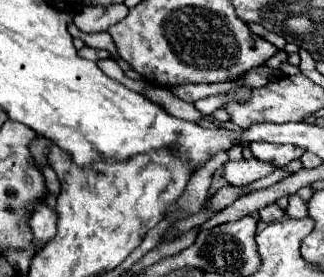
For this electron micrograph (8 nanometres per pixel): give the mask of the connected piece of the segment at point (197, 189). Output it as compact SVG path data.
M218 153L214 159L210 159L202 169L198 169L190 177L190 183L188 183L186 191L184 191L184 195L180 195L180 199L178 199L178 205L184 211L190 211L190 213L200 211L200 207L208 199L208 187L210 187L210 181L212 181L214 171L218 167L222 167L226 161L228 161L228 155L226 153Z

